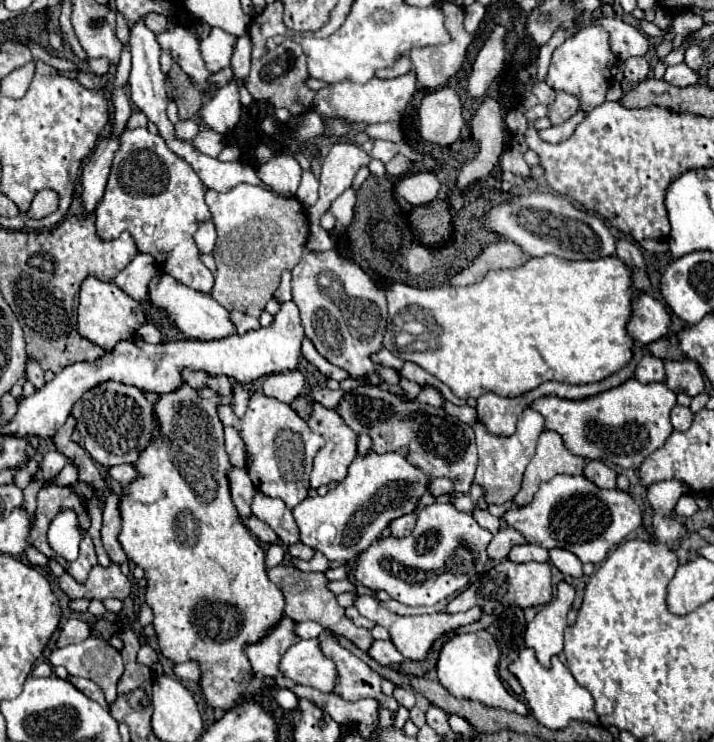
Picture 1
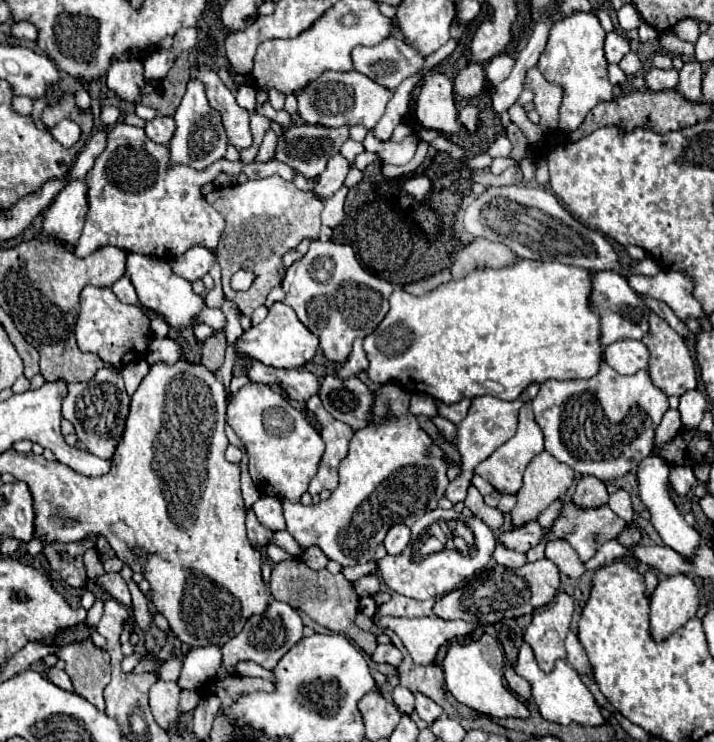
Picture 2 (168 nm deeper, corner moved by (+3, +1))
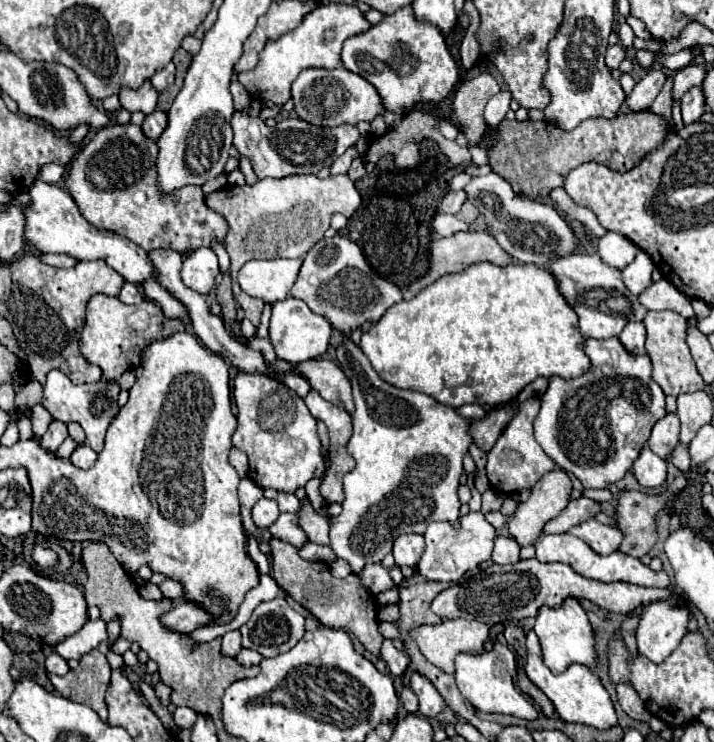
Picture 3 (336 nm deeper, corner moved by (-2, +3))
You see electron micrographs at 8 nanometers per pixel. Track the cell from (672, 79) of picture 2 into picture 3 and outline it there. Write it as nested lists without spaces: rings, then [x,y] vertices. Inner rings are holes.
[[[650,69],[646,73],[646,77],[642,77],[634,91],[626,97],[626,103],[632,111],[642,111],[642,109],[648,109],[652,105],[652,101],[656,99],[656,95],[660,93],[662,85],[666,81],[666,75],[660,71],[660,69]]]

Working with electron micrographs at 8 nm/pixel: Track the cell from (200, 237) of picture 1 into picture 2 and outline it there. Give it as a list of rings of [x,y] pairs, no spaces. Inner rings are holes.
[[[193,247],[187,253],[175,257],[171,261],[171,269],[179,277],[183,277],[183,279],[187,279],[187,281],[193,283],[197,279],[203,279],[203,275],[211,269],[213,261],[215,261],[215,257],[213,257],[213,253],[209,253],[209,249],[205,249],[205,247]]]

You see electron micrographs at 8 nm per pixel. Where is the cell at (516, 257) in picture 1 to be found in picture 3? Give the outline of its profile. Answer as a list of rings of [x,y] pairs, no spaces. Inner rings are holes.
[[[464,231],[464,233],[456,233],[452,237],[446,237],[446,239],[432,241],[430,271],[424,277],[402,289],[403,299],[409,300],[416,296],[422,289],[436,281],[436,279],[440,279],[442,275],[460,273],[466,267],[470,267],[474,263],[480,263],[480,261],[488,261],[488,263],[494,263],[494,265],[510,265],[514,259],[486,231]]]

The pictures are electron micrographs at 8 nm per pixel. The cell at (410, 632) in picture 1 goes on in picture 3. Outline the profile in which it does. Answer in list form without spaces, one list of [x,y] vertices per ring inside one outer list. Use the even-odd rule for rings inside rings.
[[[446,619],[438,625],[420,625],[410,631],[410,637],[418,643],[422,655],[446,673],[454,673],[454,657],[458,653],[482,653],[482,645],[488,639],[488,625],[468,619]]]

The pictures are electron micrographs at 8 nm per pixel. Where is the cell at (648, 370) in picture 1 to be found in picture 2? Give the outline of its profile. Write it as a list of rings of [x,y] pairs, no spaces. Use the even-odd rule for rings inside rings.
[[[621,339],[615,341],[613,345],[607,345],[603,349],[603,357],[621,375],[633,375],[641,369],[647,369],[649,349],[645,349],[641,341]]]

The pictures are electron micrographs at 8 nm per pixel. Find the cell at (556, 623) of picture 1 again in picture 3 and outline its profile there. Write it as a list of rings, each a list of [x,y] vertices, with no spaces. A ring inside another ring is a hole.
[[[568,597],[560,607],[554,607],[554,609],[540,607],[536,623],[534,623],[534,633],[540,639],[544,663],[552,673],[562,673],[572,663],[580,663],[580,665],[588,665],[588,667],[592,667],[596,663],[594,633],[592,633],[586,611],[582,609],[578,599],[574,599],[574,597]]]

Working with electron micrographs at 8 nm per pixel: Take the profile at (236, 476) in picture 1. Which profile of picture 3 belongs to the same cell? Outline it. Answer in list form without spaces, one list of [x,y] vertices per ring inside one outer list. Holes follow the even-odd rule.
[[[280,513],[278,521],[268,527],[270,535],[274,539],[282,539],[294,547],[302,547],[306,541],[306,533],[298,525],[298,515],[294,513]]]

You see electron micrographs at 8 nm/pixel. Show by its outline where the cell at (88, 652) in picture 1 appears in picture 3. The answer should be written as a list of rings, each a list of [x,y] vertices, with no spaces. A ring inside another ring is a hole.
[[[92,649],[90,653],[82,655],[78,667],[70,669],[64,677],[48,675],[48,679],[62,697],[90,705],[100,715],[100,719],[106,721],[108,709],[104,691],[110,683],[110,665],[100,651]]]

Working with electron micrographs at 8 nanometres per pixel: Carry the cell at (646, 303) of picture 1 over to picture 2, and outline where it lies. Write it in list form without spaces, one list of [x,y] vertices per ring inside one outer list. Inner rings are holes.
[[[593,271],[591,273],[591,293],[589,293],[589,305],[591,311],[599,317],[599,325],[601,325],[601,345],[611,345],[619,339],[641,339],[645,335],[647,327],[647,319],[649,319],[649,307],[645,305],[645,301],[633,293],[625,281],[625,277],[621,277],[615,271]]]

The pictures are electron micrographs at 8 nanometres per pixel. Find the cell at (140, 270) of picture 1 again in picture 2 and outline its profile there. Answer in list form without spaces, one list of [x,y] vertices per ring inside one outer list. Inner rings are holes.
[[[121,277],[121,279],[111,287],[111,291],[117,295],[119,301],[123,301],[123,303],[131,303],[131,305],[139,305],[137,293],[135,293],[135,289],[133,289],[129,277]]]

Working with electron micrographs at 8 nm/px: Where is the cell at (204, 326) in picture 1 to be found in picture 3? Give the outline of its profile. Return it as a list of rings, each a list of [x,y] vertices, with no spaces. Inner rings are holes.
[[[40,179],[32,185],[32,207],[26,213],[26,241],[42,253],[68,253],[78,261],[106,259],[106,263],[114,271],[118,271],[126,281],[134,285],[142,285],[146,279],[158,279],[154,265],[150,263],[150,257],[146,251],[142,251],[142,247],[118,233],[92,227],[82,217],[78,205],[66,189],[58,185],[48,185]]]

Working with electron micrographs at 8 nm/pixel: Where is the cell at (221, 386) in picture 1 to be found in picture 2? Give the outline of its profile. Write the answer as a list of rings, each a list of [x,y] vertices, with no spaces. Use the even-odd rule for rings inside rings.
[[[215,331],[213,337],[203,341],[201,363],[213,373],[217,373],[219,367],[223,365],[223,355],[225,355],[225,331]]]

